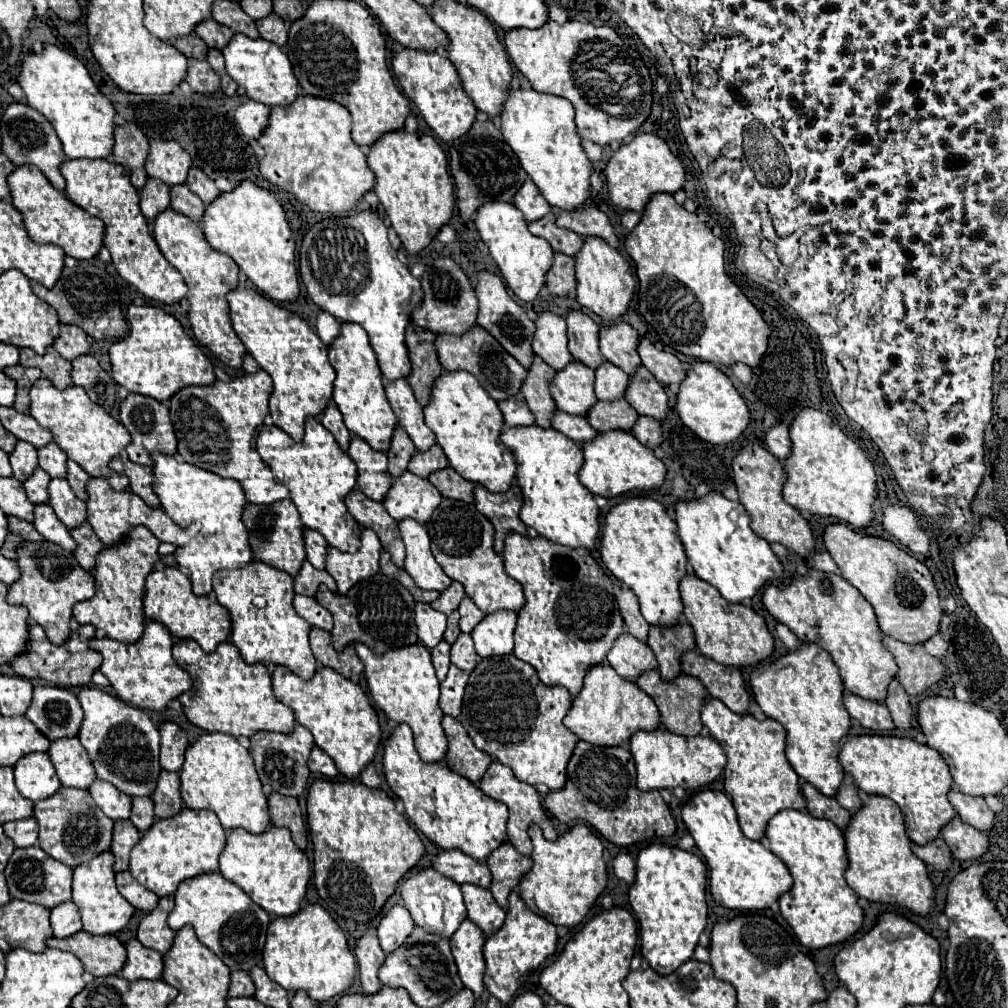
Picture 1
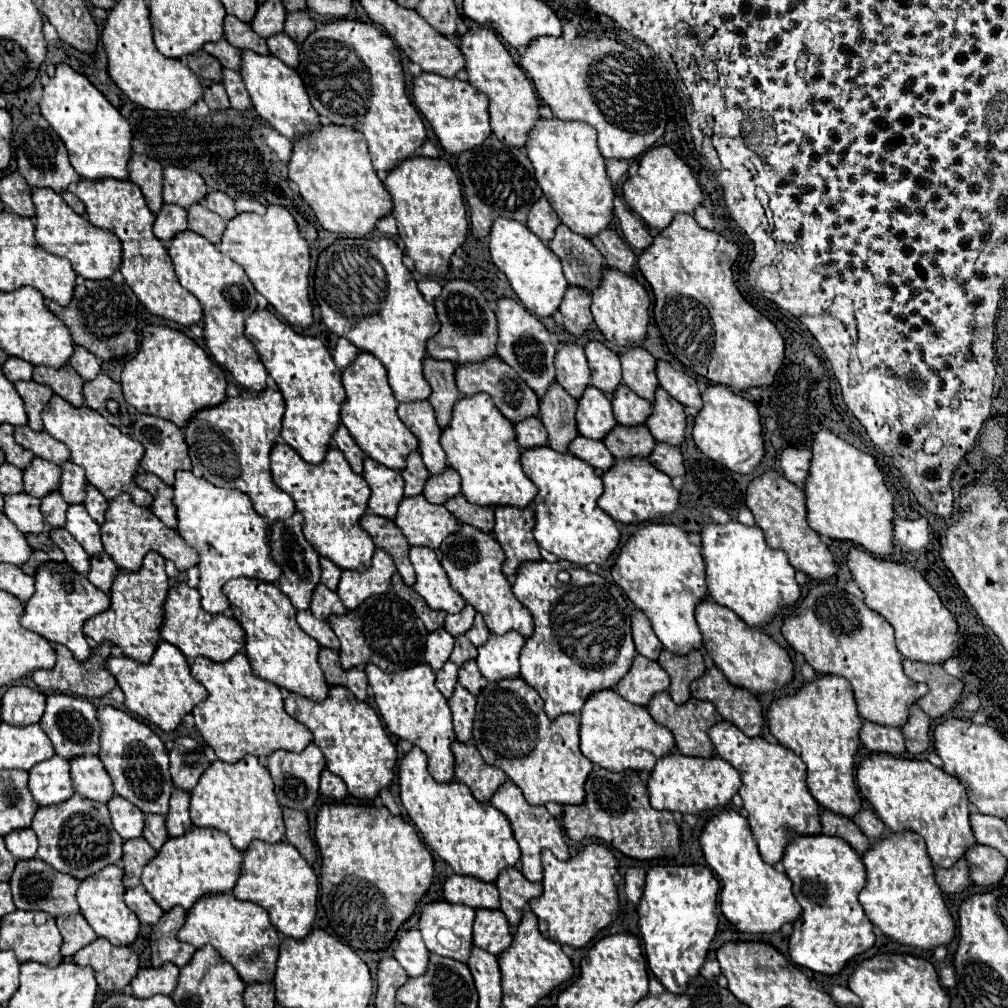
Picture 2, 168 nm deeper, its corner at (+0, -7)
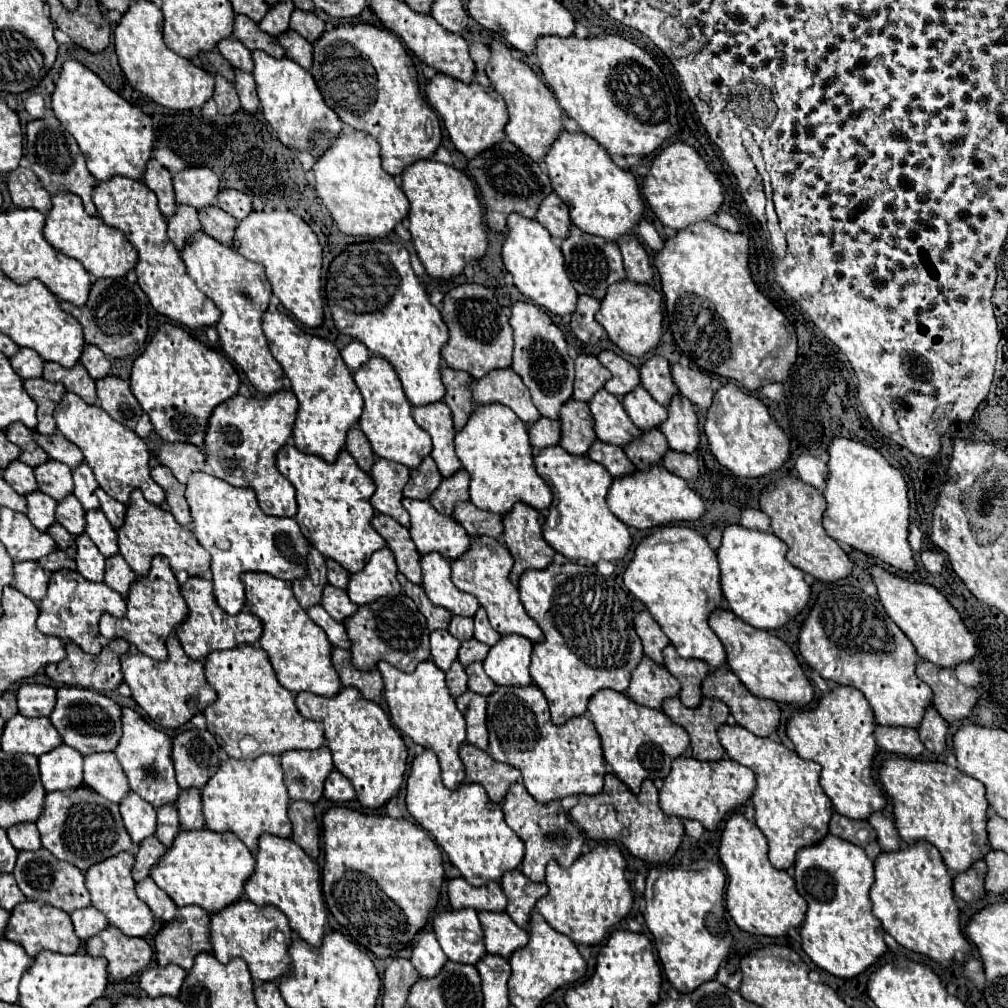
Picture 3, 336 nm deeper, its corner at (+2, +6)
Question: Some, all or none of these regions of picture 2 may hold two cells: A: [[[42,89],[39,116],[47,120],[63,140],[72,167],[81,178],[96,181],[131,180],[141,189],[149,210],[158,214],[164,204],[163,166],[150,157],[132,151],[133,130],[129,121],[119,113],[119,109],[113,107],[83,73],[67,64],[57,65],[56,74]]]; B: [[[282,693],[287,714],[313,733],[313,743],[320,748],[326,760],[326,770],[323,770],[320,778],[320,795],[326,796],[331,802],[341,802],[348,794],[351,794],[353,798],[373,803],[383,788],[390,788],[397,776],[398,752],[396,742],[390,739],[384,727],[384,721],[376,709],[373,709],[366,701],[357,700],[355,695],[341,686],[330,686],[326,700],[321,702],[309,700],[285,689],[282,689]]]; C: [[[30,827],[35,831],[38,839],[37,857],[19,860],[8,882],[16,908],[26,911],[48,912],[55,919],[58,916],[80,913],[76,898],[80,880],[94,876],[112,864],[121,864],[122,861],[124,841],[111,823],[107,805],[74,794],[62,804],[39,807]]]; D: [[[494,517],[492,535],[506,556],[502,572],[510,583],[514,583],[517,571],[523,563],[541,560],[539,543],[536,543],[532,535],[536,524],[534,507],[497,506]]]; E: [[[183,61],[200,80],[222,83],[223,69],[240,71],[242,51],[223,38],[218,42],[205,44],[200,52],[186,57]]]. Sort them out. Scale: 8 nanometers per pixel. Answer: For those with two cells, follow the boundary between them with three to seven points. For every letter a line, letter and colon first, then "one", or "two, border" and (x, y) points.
A: two, border (133, 152), (127, 163), (128, 179)
B: two, border (326, 770), (329, 769), (342, 779), (348, 793)
C: two, border (37, 857), (59, 871), (70, 873), (79, 881)
D: one
E: two, border (202, 50), (210, 53), (223, 68)

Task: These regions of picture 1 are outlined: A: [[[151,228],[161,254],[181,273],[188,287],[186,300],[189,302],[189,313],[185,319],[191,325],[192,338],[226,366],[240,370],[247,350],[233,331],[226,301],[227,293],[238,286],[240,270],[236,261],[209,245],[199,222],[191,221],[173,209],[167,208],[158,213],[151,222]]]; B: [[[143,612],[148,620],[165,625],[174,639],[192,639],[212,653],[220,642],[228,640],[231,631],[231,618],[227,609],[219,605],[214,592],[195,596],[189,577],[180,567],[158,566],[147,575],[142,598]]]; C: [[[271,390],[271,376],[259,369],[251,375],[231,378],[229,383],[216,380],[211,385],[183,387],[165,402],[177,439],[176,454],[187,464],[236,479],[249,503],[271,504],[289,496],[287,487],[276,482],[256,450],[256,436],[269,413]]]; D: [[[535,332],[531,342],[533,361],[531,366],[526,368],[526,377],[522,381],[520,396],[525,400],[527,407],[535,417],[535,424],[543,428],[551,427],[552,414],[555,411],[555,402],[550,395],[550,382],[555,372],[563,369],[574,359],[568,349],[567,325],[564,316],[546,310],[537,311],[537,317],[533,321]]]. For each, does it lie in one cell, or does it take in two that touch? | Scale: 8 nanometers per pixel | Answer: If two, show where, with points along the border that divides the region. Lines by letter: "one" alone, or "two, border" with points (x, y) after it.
A: one
B: one
C: one
D: two, border (533, 354), (536, 353), (556, 371)

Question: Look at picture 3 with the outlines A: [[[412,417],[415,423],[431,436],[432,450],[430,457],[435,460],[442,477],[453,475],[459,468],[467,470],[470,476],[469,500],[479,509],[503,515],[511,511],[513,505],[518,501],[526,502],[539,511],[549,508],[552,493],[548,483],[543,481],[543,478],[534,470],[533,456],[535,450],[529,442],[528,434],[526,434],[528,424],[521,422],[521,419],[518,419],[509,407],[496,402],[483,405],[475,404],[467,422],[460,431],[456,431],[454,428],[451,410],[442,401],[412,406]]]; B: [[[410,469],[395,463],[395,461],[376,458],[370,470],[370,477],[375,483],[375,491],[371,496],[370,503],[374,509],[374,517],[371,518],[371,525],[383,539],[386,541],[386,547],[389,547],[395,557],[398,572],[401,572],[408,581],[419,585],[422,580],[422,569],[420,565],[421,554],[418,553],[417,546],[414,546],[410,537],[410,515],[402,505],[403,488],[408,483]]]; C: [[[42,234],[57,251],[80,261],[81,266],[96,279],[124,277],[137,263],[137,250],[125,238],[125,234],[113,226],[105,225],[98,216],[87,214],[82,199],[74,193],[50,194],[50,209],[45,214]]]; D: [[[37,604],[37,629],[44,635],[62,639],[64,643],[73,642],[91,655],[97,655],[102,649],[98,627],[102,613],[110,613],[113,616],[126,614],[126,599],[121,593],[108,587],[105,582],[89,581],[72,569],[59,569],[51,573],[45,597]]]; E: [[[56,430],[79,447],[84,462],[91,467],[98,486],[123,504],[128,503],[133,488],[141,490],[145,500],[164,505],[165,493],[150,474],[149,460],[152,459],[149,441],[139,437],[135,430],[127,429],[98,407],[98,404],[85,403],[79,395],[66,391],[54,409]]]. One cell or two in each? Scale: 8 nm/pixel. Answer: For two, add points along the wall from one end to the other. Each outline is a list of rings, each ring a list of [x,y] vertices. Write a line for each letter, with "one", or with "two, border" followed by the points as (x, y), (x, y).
A: two, border (456, 431), (454, 433), (453, 445), (462, 467)
B: two, border (374, 512), (389, 514), (407, 528)
C: one
D: one
E: one

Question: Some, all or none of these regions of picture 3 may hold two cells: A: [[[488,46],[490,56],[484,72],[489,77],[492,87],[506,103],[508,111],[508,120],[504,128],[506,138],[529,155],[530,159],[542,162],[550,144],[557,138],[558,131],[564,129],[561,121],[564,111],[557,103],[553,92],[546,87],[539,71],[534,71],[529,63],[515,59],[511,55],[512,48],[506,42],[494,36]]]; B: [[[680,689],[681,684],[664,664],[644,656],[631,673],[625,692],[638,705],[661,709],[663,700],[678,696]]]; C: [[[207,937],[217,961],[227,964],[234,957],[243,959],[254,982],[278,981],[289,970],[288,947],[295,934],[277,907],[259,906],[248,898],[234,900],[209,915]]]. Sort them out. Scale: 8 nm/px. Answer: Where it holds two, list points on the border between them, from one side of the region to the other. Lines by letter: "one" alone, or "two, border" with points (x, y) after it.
A: one
B: one
C: one

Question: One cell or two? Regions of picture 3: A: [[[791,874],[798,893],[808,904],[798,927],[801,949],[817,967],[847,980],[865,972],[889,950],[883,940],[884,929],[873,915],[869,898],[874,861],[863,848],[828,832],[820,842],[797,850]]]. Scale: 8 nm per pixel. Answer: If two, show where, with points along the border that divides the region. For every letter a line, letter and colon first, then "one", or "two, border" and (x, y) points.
A: one

